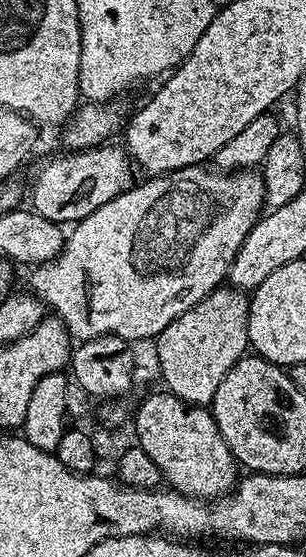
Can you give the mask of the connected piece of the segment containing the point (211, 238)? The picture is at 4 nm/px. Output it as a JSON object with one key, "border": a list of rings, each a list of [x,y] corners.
{"border":[[[204,164],[183,167],[179,171],[150,176],[145,179],[142,185],[141,182],[134,184],[133,188],[127,190],[126,193],[120,193],[115,199],[111,199],[111,203],[103,203],[103,207],[99,207],[99,211],[91,211],[91,215],[87,215],[87,219],[76,222],[68,230],[61,254],[54,261],[38,265],[30,272],[33,274],[29,277],[30,286],[28,285],[28,288],[34,297],[41,298],[43,306],[48,307],[56,316],[60,317],[70,338],[83,342],[110,333],[130,343],[145,341],[148,337],[149,340],[156,339],[176,317],[183,315],[191,307],[195,307],[226,280],[231,263],[235,259],[243,239],[247,239],[251,227],[263,216],[263,210],[266,208],[265,181],[257,171],[218,171],[213,167],[205,168],[209,167]]]}

